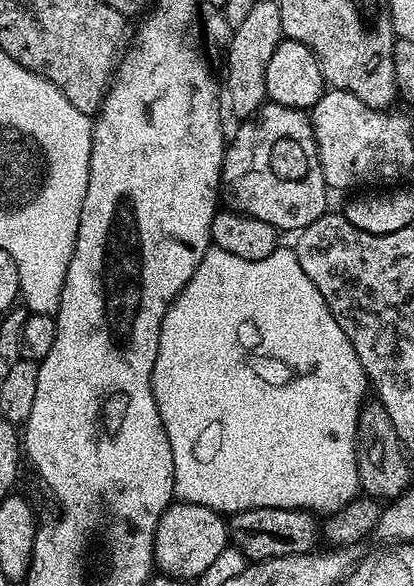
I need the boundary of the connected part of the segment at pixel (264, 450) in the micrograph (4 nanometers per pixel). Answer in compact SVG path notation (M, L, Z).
M280 244L274 252L270 252L270 256L266 256L266 260L242 260L242 256L230 256L230 252L212 246L202 256L202 264L198 264L194 276L190 276L182 292L168 306L158 336L158 356L154 360L152 373L154 400L158 404L158 412L170 440L170 452L174 456L175 497L181 502L209 506L211 510L221 511L228 516L254 508L306 510L321 515L324 513L324 516L343 510L360 490L356 429L360 423L362 405L356 393L360 390L360 378L362 382L364 377L365 372L354 352L352 341L346 332L342 332L338 320L334 320L314 280L302 272L302 264L298 264L298 256L293 249L288 247L287 250L284 244Z

